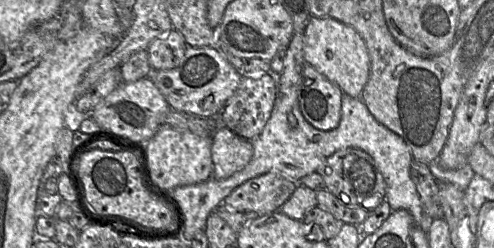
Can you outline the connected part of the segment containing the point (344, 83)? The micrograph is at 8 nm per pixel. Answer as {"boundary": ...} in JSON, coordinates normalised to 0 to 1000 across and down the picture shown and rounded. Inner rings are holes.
{"boundary":[[[634,65],[615,133],[615,238],[694,375],[731,399],[747,319],[751,250],[737,161],[715,109],[670,69]]]}

